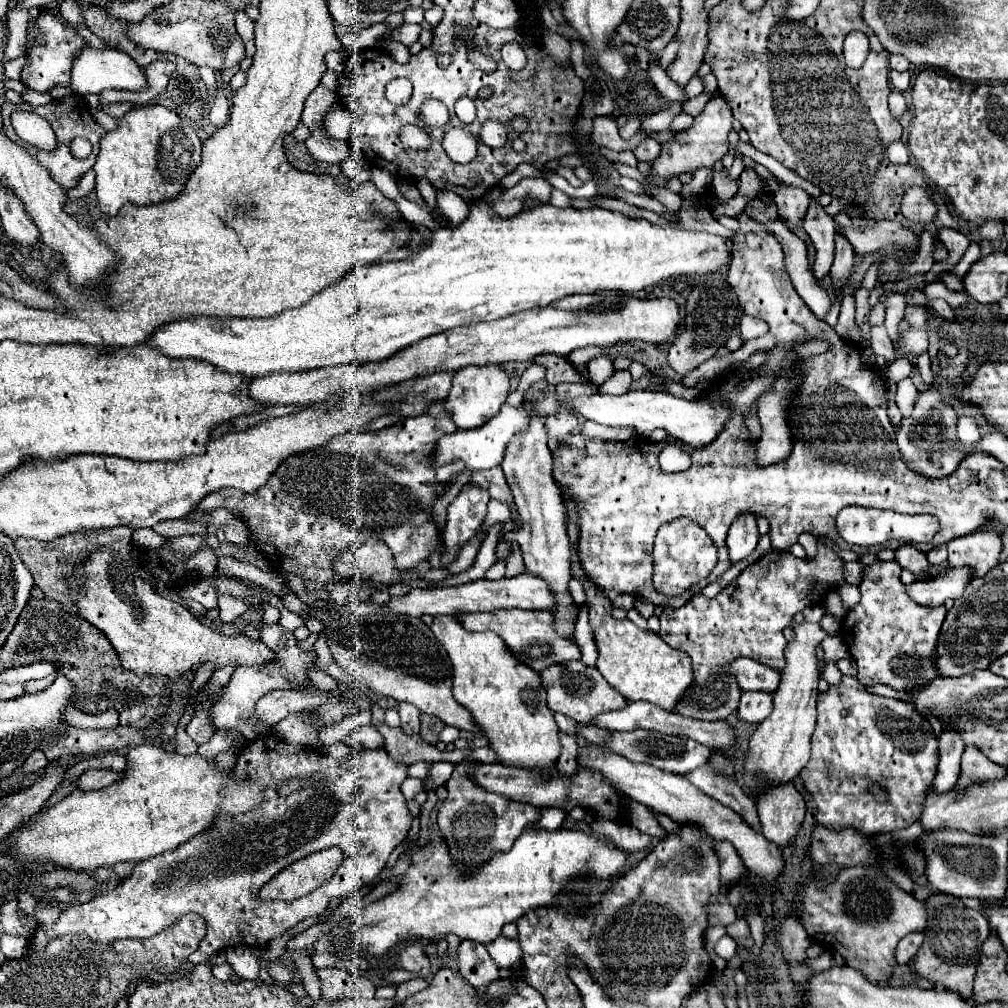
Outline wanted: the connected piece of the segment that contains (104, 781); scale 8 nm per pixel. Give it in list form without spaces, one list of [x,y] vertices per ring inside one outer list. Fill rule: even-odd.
[[[85,770],[85,774],[79,778],[77,788],[79,790],[101,790],[107,788],[119,780],[123,780],[123,772],[113,772],[113,770]]]

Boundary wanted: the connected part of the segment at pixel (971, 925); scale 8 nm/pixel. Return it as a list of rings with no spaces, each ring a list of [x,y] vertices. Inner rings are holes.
[[[935,894],[927,900],[927,916],[929,920],[923,932],[925,942],[917,952],[917,956],[911,958],[911,962],[907,962],[907,966],[911,968],[911,972],[929,980],[931,984],[949,988],[959,996],[963,996],[965,1000],[971,998],[981,946],[991,934],[987,918],[981,912],[967,908],[959,898],[947,894]]]

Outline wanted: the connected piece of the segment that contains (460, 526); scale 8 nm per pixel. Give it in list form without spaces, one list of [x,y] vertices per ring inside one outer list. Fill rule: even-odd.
[[[465,484],[457,498],[447,508],[447,526],[443,532],[445,548],[447,552],[441,556],[443,566],[447,566],[451,560],[455,560],[459,548],[473,538],[481,522],[485,520],[487,504],[489,504],[489,492],[483,490],[477,484]]]

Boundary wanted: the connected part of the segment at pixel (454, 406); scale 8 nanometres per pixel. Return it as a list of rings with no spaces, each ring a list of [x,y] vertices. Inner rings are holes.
[[[465,366],[457,370],[453,376],[449,396],[445,398],[445,408],[453,412],[453,420],[455,418],[493,418],[499,412],[501,404],[507,400],[507,394],[509,394],[509,376],[501,366]]]

